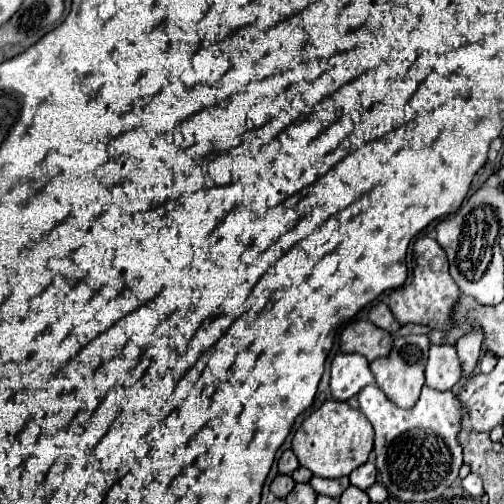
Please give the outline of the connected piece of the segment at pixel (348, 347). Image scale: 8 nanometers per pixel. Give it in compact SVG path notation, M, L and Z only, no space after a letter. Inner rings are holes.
M352 320L340 332L340 350L366 356L368 362L382 358L392 348L392 336L370 320Z

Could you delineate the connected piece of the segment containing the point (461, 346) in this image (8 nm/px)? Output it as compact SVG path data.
M480 328L464 334L458 342L456 342L456 350L458 350L458 356L462 360L462 372L464 376L472 374L474 366L476 366L476 360L480 356L480 348L482 348L482 338L484 338L484 332Z

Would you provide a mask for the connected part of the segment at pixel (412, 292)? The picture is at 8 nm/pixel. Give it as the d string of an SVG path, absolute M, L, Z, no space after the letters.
M428 236L418 238L412 246L412 252L414 252L412 282L402 288L392 290L388 306L400 324L414 322L414 324L430 326L434 330L448 330L452 326L452 320L450 320L452 310L454 310L456 302L460 300L460 288L448 274L446 252L440 248L440 244L436 240L432 240Z

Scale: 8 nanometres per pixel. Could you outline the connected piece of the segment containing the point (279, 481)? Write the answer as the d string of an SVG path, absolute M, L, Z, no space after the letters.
M278 474L278 476L272 480L270 490L272 490L278 498L286 498L288 492L294 488L294 484L296 484L296 482L294 482L290 476L286 476L286 474Z

